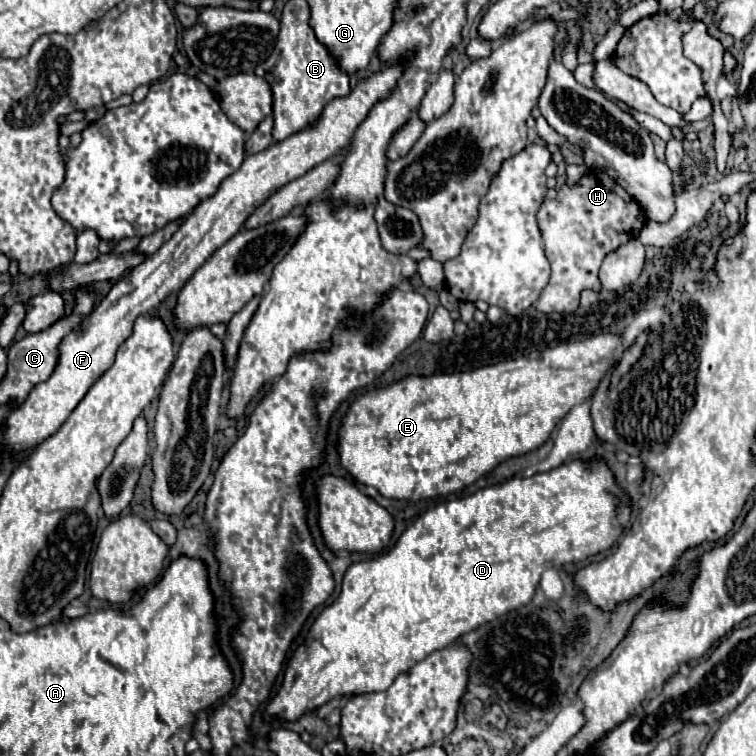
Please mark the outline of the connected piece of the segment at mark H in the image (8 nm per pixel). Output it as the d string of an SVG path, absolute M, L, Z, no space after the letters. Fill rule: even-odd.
M593 170L575 188L567 184L553 200L545 200L537 212L537 222L545 242L545 254L551 264L551 278L537 300L539 312L573 312L579 306L583 288L601 290L597 272L605 254L635 238L643 226L641 206L607 174Z

